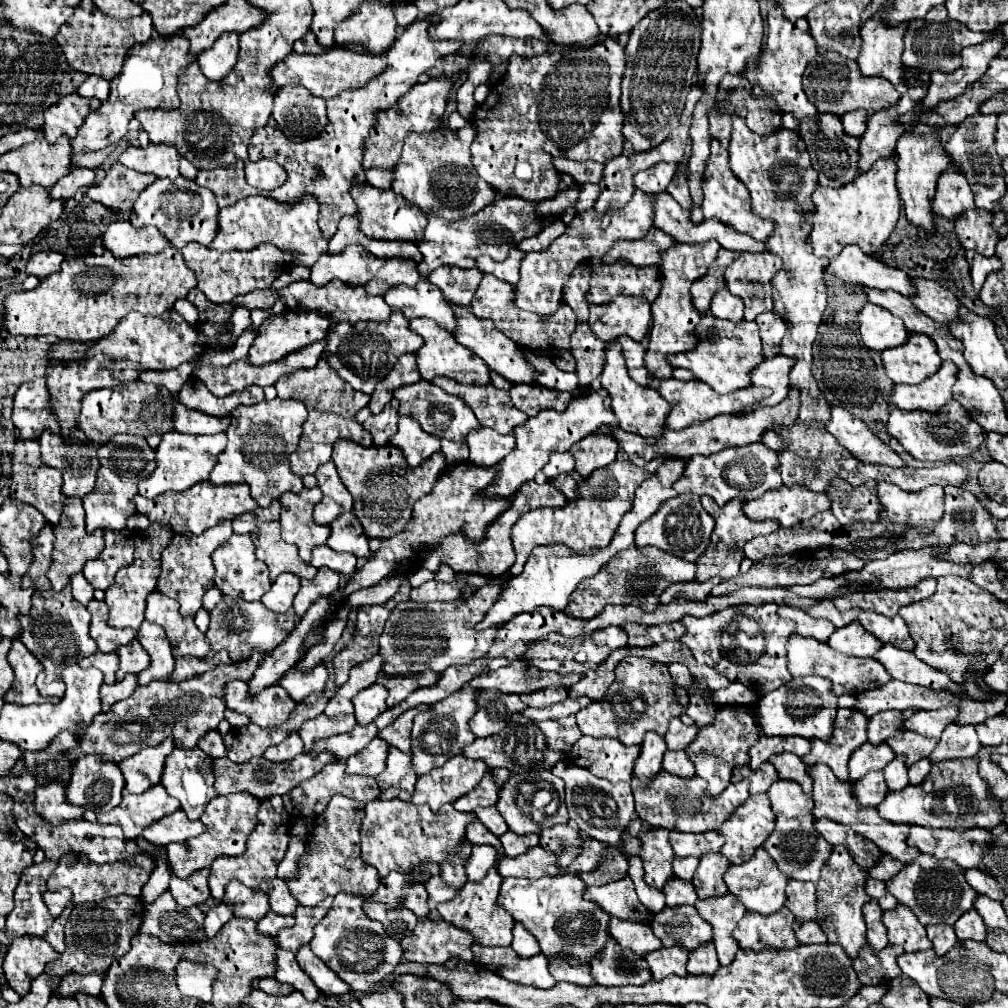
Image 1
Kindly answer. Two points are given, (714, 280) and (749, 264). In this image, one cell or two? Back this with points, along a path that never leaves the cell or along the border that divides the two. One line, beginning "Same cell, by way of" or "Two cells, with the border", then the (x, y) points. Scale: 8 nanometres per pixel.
Two cells, with the border (725, 287), (726, 268), (729, 268), (730, 264), (733, 264), (736, 261), (736, 258), (738, 257), (738, 252)

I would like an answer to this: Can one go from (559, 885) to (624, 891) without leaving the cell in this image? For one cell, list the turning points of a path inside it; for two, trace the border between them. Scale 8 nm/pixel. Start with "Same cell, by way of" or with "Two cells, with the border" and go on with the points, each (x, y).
Two cells, with the border (586, 886), (584, 898), (586, 900), (589, 900), (591, 903), (596, 903), (603, 911), (605, 911), (605, 913), (608, 913), (610, 916)

